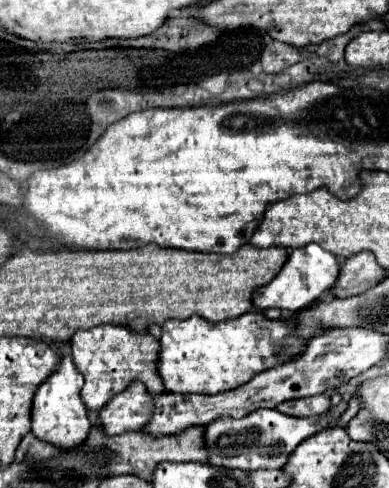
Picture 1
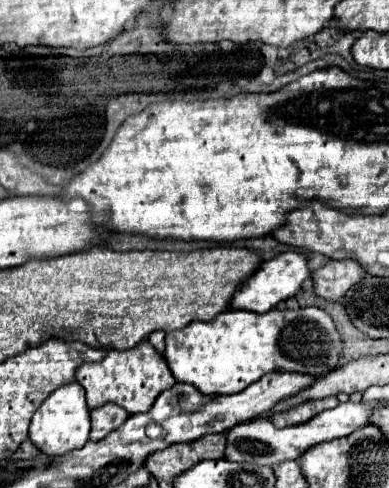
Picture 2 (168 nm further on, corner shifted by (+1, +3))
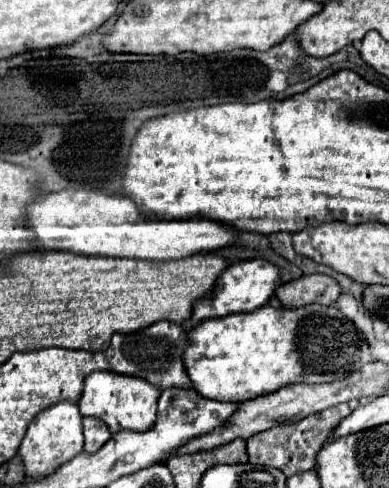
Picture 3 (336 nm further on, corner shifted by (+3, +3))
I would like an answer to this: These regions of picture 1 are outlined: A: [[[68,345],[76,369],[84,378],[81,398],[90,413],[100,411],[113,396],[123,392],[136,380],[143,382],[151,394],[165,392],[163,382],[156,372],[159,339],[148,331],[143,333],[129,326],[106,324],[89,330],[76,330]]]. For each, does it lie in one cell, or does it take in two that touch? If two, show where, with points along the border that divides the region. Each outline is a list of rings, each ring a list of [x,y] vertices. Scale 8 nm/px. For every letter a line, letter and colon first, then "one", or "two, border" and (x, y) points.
A: one

